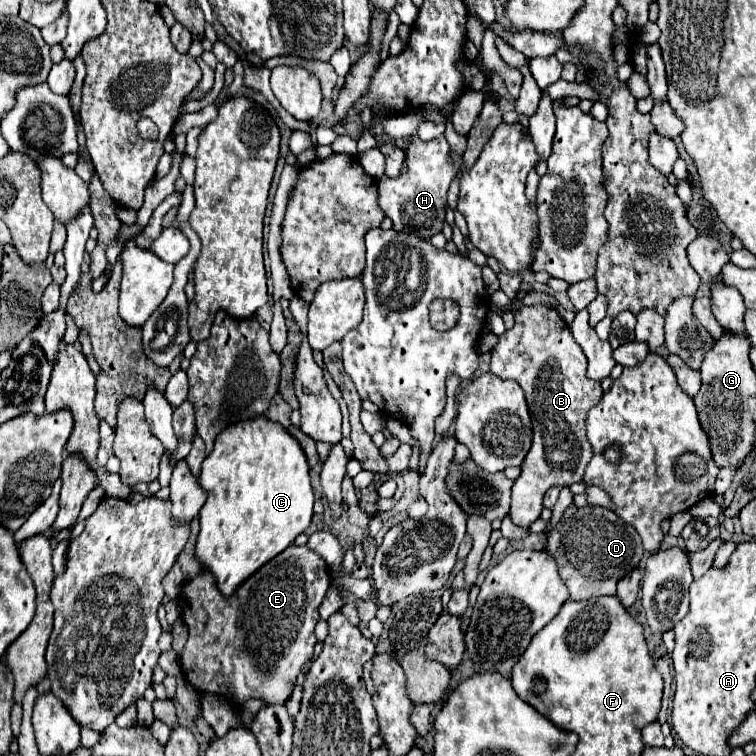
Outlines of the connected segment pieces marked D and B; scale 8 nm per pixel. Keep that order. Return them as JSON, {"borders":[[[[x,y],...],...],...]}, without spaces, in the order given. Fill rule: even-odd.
{"borders":[[[[571,504],[561,522],[547,530],[545,548],[559,566],[559,576],[569,588],[573,600],[589,600],[593,596],[613,596],[619,578],[627,576],[643,558],[643,546],[637,530],[623,522],[613,510],[601,506],[579,508]]],[[[559,304],[521,306],[515,312],[515,326],[507,330],[491,350],[489,372],[505,380],[515,380],[523,388],[533,420],[533,444],[521,464],[521,476],[515,480],[511,494],[513,522],[521,528],[529,528],[543,510],[543,494],[553,486],[579,482],[593,458],[585,416],[603,398],[601,380],[587,378],[587,358],[567,330],[559,314]]]]}

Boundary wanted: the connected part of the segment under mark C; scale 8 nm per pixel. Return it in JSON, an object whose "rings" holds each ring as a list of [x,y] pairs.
{"rings":[[[267,416],[241,420],[221,430],[215,438],[213,452],[203,460],[199,482],[207,490],[207,502],[199,512],[201,530],[197,536],[195,556],[203,568],[213,572],[217,588],[225,596],[231,596],[235,588],[259,568],[259,564],[269,562],[291,546],[293,540],[311,524],[315,498],[307,456],[301,444],[279,422],[273,422]]]}

